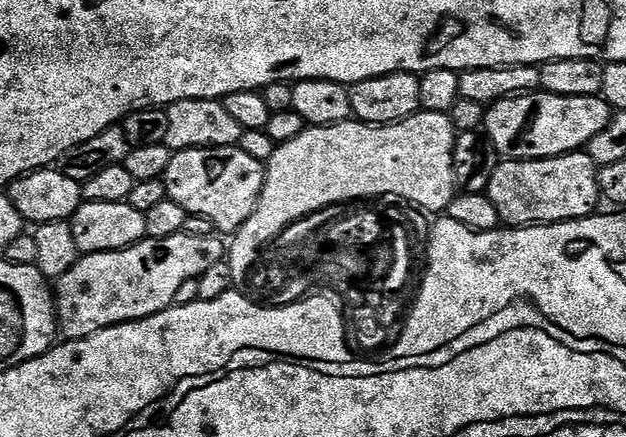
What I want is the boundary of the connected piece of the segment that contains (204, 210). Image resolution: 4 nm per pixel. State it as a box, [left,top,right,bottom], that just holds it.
[164,146,267,233]

